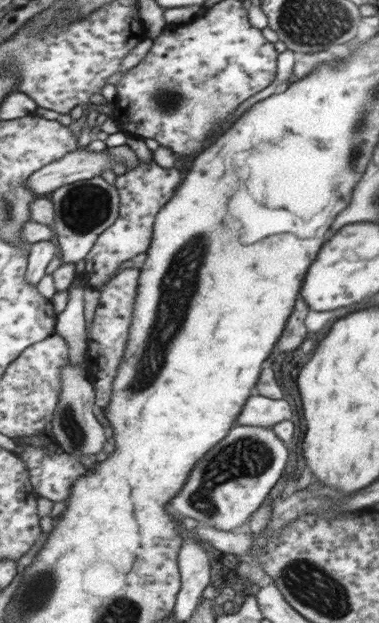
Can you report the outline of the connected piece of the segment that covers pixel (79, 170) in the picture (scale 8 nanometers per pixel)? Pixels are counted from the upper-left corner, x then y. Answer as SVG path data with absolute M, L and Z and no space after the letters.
M79 148L63 158L43 166L40 170L27 178L26 188L42 197L66 184L79 180L91 180L101 176L105 170L112 170L113 166L122 164L118 158L103 152L87 152L86 148Z

